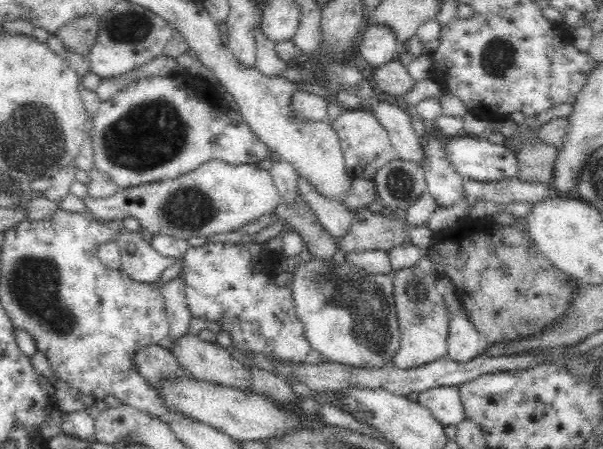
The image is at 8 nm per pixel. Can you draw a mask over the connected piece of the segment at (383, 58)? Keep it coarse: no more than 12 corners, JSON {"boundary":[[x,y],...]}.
{"boundary":[[382,24],[368,25],[359,52],[369,66],[383,66],[401,48]]}

